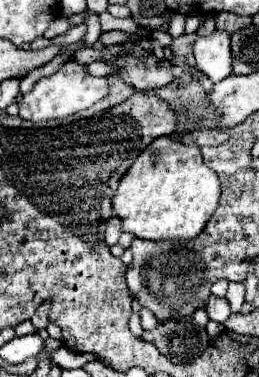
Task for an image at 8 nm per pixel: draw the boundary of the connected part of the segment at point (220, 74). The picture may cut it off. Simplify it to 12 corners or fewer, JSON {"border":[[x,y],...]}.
{"border":[[230,33],[194,41],[198,69],[214,83],[232,73]]}

